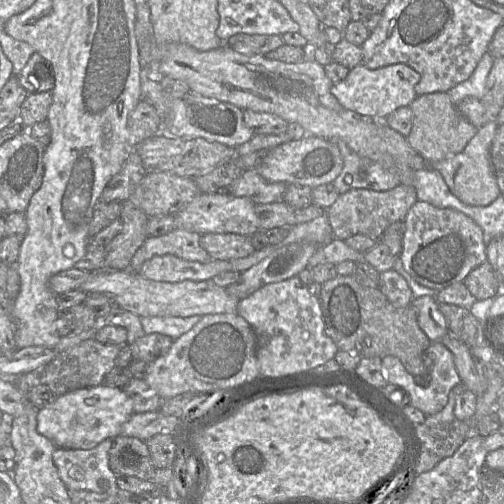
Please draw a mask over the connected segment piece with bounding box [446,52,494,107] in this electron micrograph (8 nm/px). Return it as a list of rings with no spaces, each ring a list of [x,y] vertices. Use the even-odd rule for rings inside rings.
[[[486,52],[471,76],[446,92],[455,107],[465,98],[474,97],[481,99],[483,97],[487,77],[492,68],[493,62],[494,58]]]

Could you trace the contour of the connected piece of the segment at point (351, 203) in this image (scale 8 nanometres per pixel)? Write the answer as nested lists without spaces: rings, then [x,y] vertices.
[[[400,184],[387,191],[352,189],[339,195],[332,206],[326,210],[326,214],[335,239],[345,241],[356,234],[363,234],[379,241],[382,233],[391,224],[404,221],[409,209],[417,200],[416,188],[410,184]]]

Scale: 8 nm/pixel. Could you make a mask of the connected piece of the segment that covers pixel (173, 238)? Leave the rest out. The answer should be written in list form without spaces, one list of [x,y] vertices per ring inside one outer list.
[[[177,228],[162,236],[148,237],[134,255],[130,270],[138,272],[146,261],[164,255],[174,255],[187,261],[208,263],[212,258],[201,246],[201,236],[198,233]]]

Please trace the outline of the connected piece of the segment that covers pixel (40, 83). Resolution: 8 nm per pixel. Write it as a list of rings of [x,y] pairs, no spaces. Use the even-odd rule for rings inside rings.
[[[37,52],[32,54],[18,77],[28,93],[51,92],[55,84],[51,63]]]

